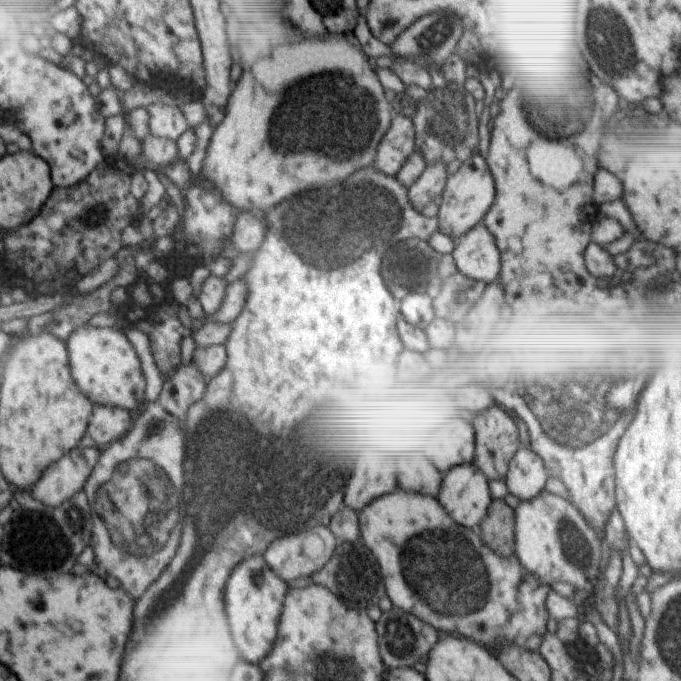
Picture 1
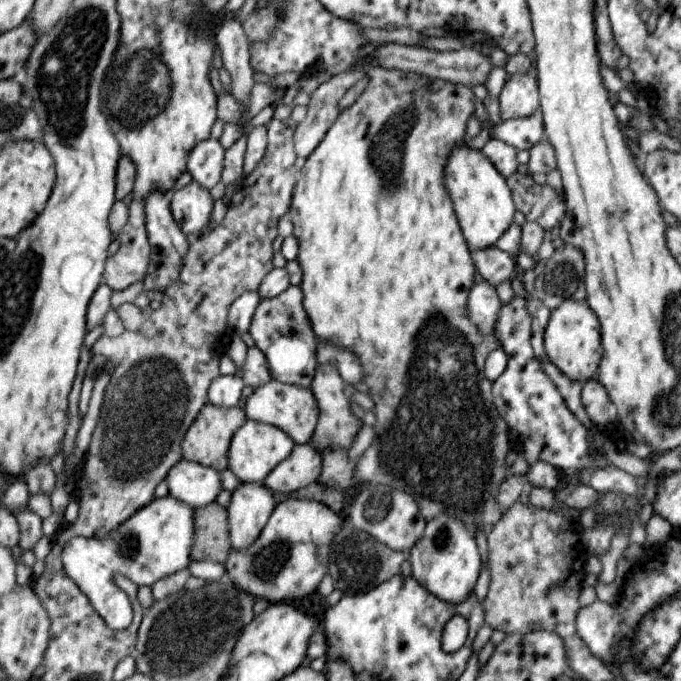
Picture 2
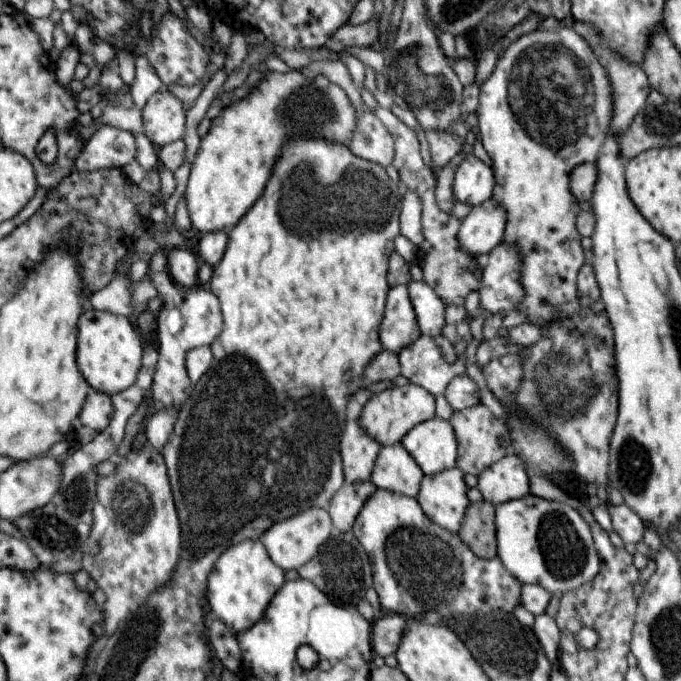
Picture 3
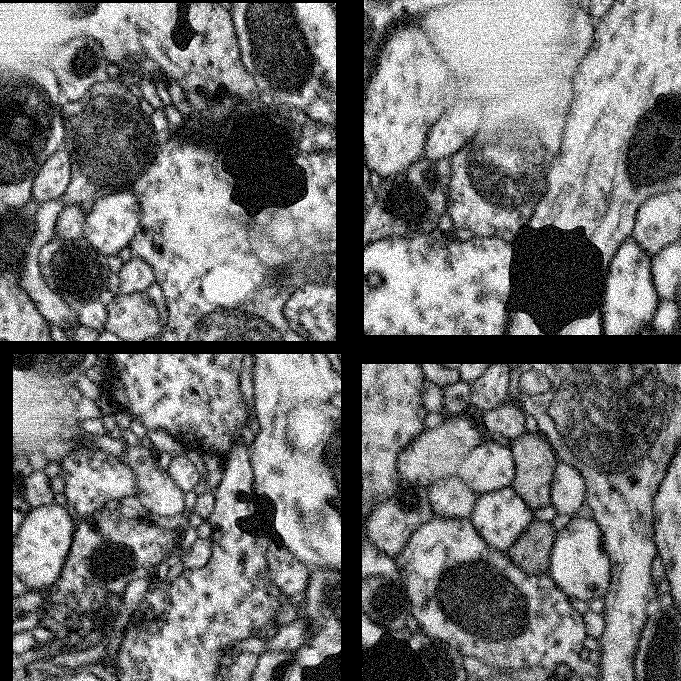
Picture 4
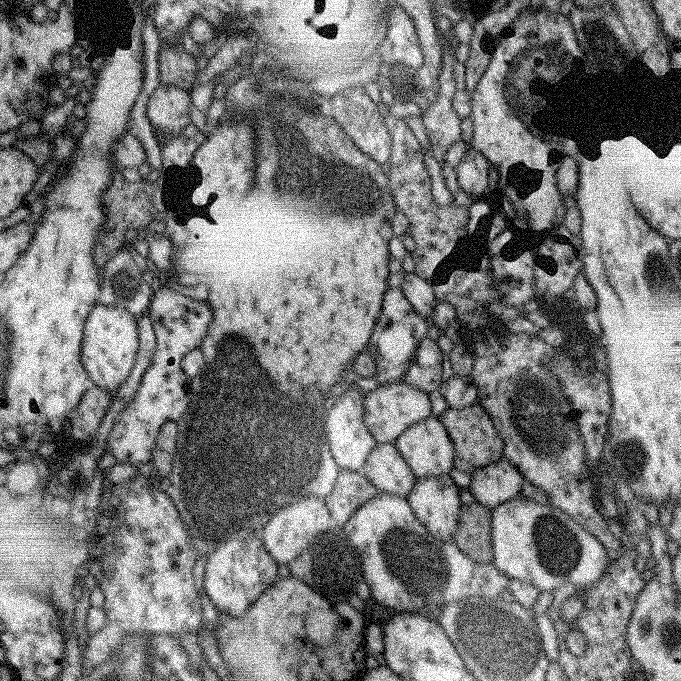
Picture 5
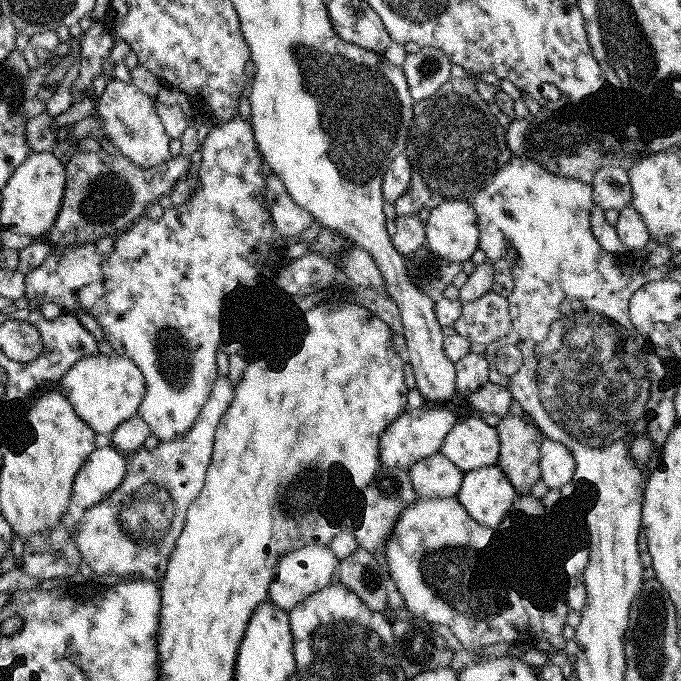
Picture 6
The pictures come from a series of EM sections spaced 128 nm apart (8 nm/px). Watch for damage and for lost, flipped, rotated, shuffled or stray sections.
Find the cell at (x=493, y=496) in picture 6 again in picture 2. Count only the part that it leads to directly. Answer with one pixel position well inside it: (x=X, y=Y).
(x=252, y=503)

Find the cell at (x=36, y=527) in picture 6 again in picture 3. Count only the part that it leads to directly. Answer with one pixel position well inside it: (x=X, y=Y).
(x=35, y=389)

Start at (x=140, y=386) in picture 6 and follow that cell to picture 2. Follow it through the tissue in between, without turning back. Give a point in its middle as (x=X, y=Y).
(x=570, y=340)

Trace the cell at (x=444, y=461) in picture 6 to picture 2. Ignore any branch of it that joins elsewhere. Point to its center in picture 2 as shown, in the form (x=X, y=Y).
(x=302, y=465)

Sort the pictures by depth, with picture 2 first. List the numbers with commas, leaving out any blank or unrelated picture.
2, 5, 3, 1, 4, 6

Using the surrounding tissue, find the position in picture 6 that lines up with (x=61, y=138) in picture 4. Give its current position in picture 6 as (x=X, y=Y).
(x=406, y=135)

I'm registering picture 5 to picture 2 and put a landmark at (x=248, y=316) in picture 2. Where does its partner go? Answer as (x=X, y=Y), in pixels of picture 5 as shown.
(x=432, y=316)

